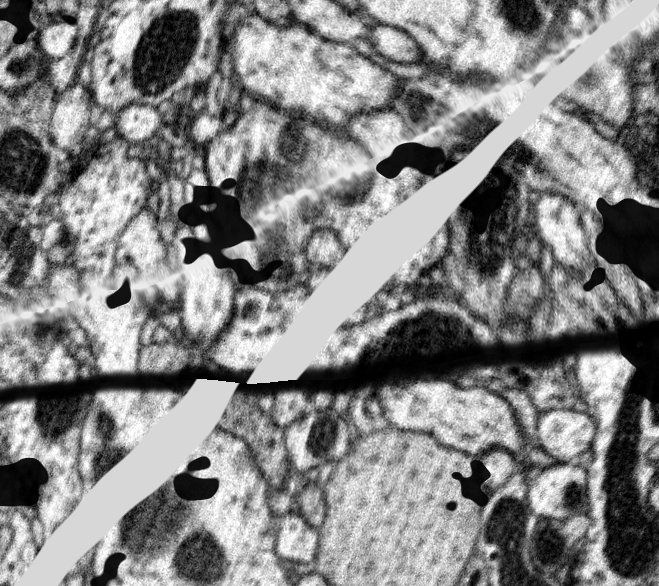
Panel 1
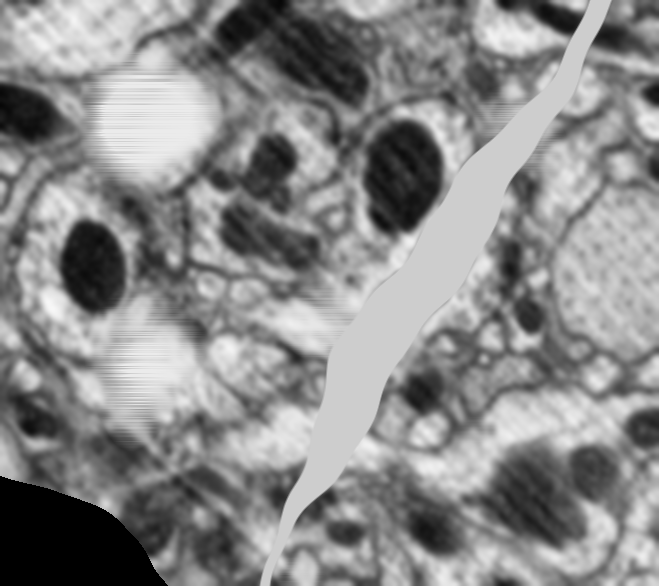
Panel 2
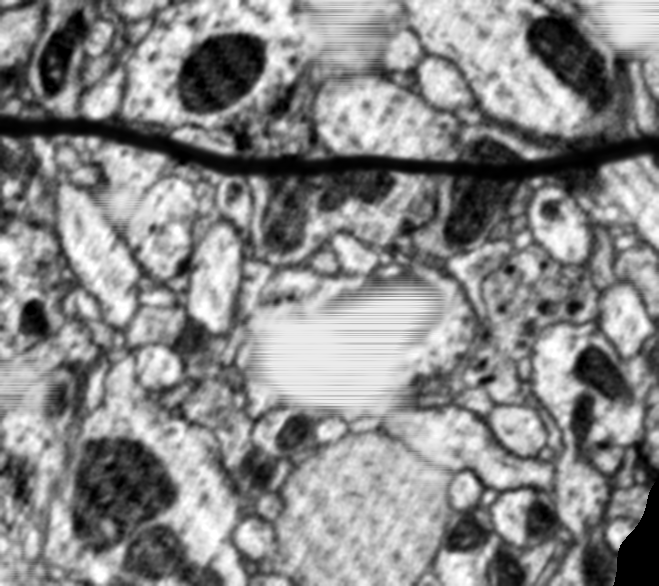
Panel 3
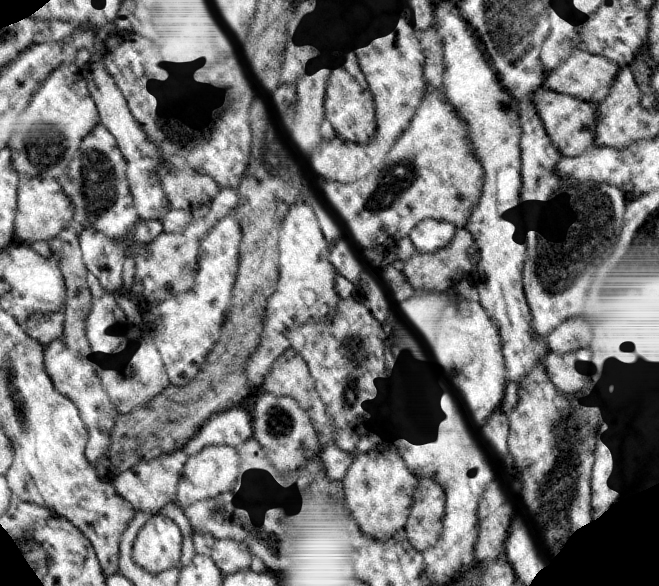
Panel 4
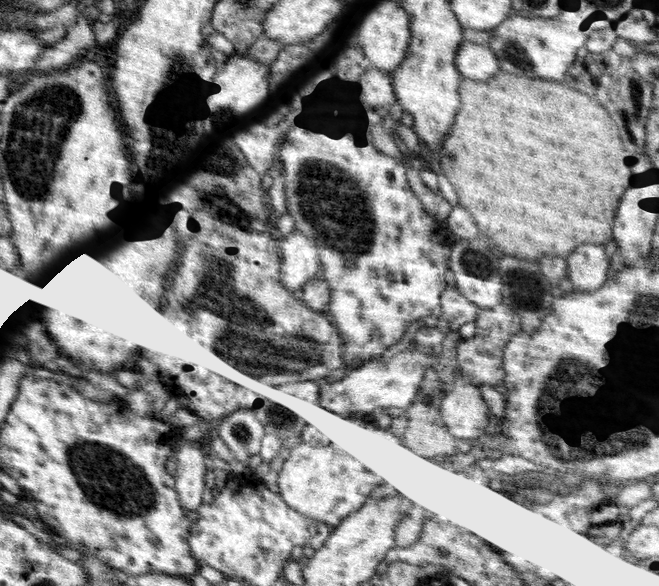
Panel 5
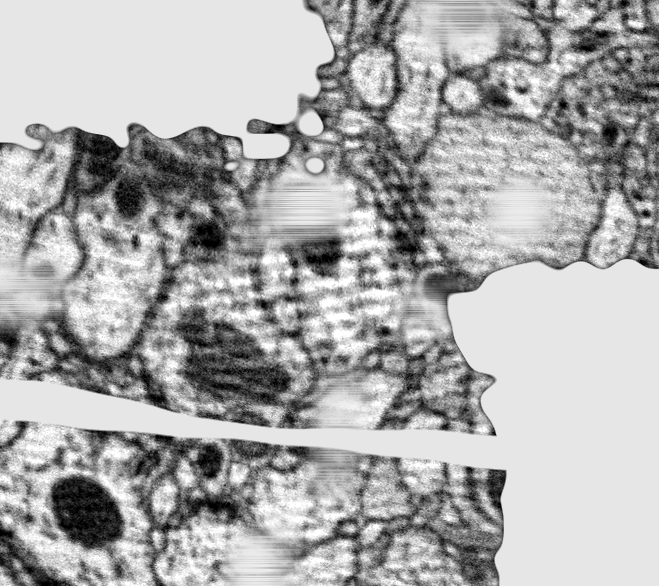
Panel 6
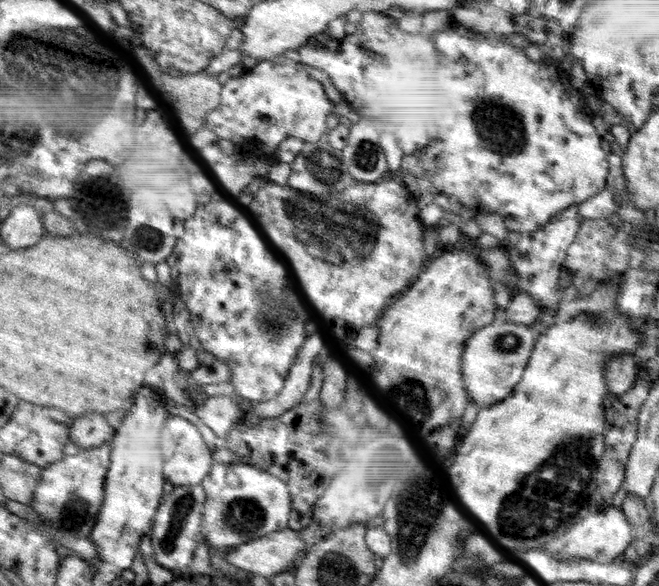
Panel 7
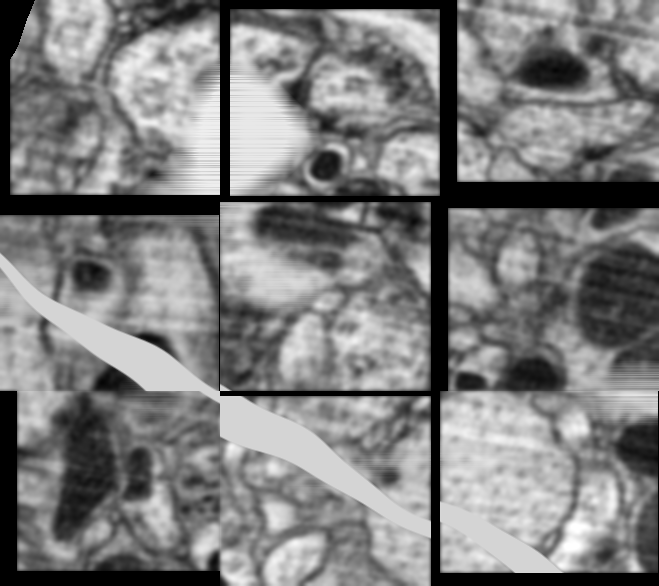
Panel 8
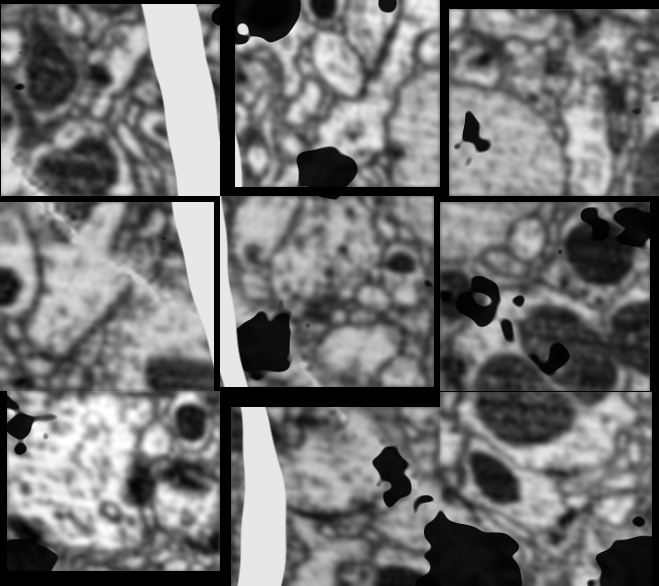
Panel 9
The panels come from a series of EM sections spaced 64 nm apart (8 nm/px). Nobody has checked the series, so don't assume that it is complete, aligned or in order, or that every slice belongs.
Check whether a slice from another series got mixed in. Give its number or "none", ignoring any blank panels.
4

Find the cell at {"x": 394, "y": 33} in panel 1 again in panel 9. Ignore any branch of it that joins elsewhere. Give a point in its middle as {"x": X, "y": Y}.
{"x": 4, "y": 274}

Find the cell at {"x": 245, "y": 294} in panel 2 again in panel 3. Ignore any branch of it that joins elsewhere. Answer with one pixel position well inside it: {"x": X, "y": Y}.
{"x": 233, "y": 200}

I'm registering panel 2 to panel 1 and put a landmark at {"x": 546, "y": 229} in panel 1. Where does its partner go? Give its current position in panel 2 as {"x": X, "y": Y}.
{"x": 355, "y": 11}

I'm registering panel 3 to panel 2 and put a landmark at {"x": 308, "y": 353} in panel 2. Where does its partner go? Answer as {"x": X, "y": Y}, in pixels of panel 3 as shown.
{"x": 188, "y": 276}

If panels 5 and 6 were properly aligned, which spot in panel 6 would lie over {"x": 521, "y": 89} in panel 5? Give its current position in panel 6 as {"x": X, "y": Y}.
{"x": 498, "y": 127}

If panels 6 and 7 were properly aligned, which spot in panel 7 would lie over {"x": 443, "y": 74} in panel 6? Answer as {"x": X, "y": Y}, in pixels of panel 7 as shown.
{"x": 114, "y": 448}

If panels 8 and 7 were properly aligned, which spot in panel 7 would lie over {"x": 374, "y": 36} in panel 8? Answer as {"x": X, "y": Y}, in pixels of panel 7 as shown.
{"x": 396, "y": 8}

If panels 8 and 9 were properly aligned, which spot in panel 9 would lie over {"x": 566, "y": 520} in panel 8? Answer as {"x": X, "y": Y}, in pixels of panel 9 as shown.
{"x": 566, "y": 157}

